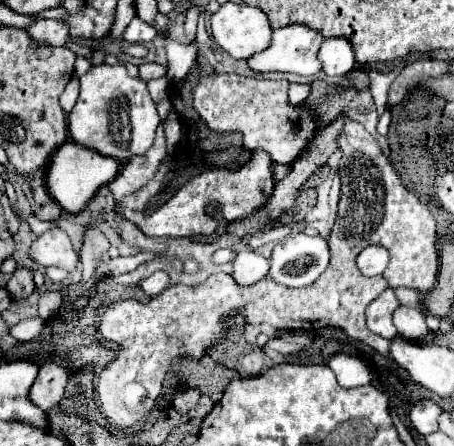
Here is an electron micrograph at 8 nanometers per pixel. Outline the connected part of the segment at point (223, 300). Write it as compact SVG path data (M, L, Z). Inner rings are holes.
M348 119L348 131L344 131L344 127L342 127L340 135L344 135L344 139L348 139L348 143L340 143L340 149L344 151L344 157L340 163L342 197L340 197L340 205L338 205L338 221L336 221L336 225L330 233L330 239L328 239L328 245L332 251L332 261L330 261L328 269L312 285L300 287L300 289L284 287L270 277L264 277L254 285L238 285L230 275L216 273L216 275L208 277L208 281L204 281L200 287L172 285L172 287L168 287L168 291L164 291L164 295L158 295L156 299L152 299L146 305L136 301L136 299L120 301L120 315L114 317L112 321L108 321L106 329L104 329L104 339L116 341L120 345L118 357L104 367L104 371L98 375L98 385L96 385L98 401L102 405L104 415L110 421L114 421L120 427L130 427L130 425L138 423L142 417L146 417L146 413L156 405L156 401L162 393L164 373L168 371L168 365L172 363L172 359L183 357L200 361L207 354L212 343L228 337L228 331L224 331L224 327L228 325L228 321L234 317L234 313L238 309L246 311L246 321L250 321L254 325L266 323L266 325L272 325L276 329L304 329L304 327L308 327L312 331L312 329L320 329L320 327L338 327L346 335L350 335L352 339L358 339L358 341L374 347L380 355L390 357L392 341L382 339L382 337L374 335L372 331L368 331L366 321L364 321L364 309L368 307L370 301L374 301L384 289L387 289L388 285L392 289L408 287L408 289L414 289L420 293L426 293L434 287L436 273L438 273L436 221L430 215L430 211L426 209L426 205L422 205L402 185L400 177L396 175L396 171L388 163L386 155L382 153L380 145L376 143L376 139L358 121ZM368 243L388 243L388 253L390 253L390 259L394 261L394 265L388 265L388 283L383 276L365 277L360 275L360 271L356 267L356 257Z

